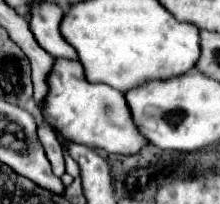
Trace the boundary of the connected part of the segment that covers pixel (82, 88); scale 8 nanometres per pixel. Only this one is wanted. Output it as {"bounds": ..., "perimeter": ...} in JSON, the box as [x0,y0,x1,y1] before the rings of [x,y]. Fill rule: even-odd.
{"bounds":[44,59,150,155],"perimeter":[[[54,59],[54,71],[50,73],[48,83],[50,93],[46,97],[44,119],[64,137],[116,155],[138,155],[146,145],[150,145],[150,141],[138,131],[126,97],[106,83],[90,83],[80,61]]]}

